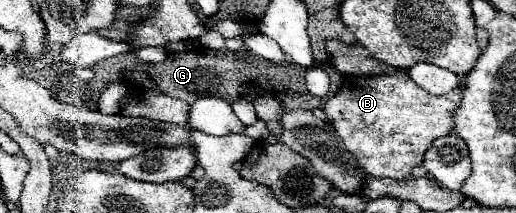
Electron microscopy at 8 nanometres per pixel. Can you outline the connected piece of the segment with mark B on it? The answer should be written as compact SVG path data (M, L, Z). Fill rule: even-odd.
M403 71L373 77L343 75L339 93L325 103L323 113L329 117L331 127L339 133L343 145L357 159L361 169L371 177L393 177L403 181L415 165L423 163L423 155L431 143L451 133L453 111L459 101L461 87L439 97L429 95Z

